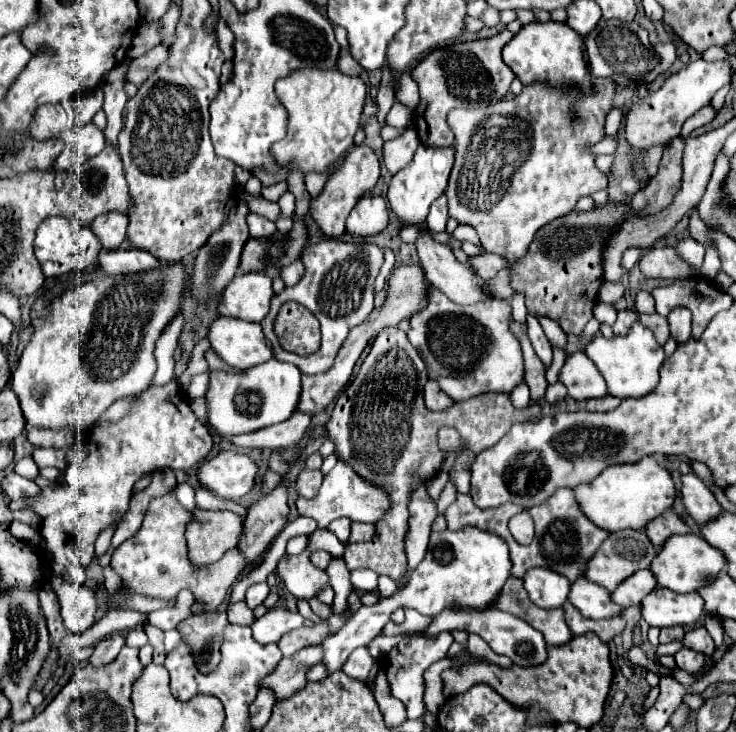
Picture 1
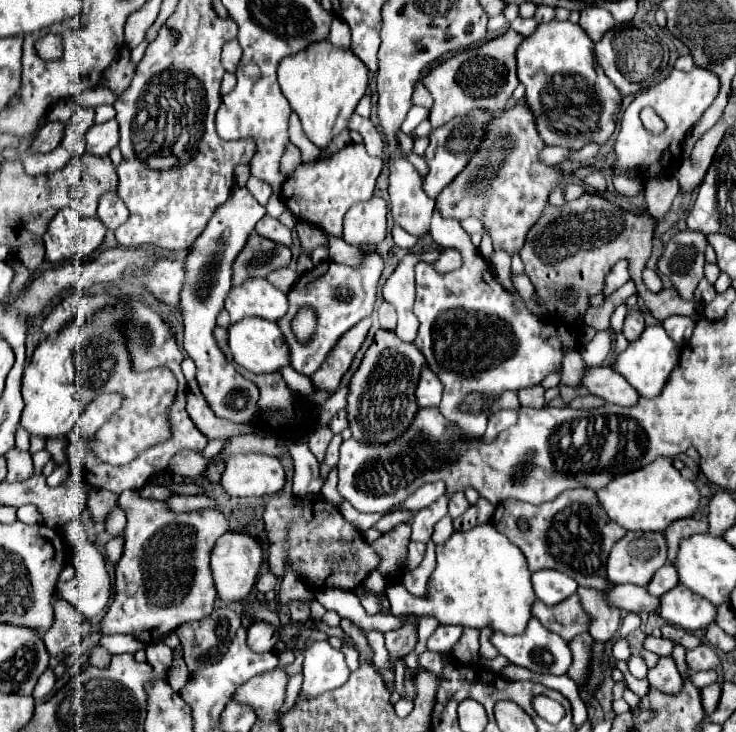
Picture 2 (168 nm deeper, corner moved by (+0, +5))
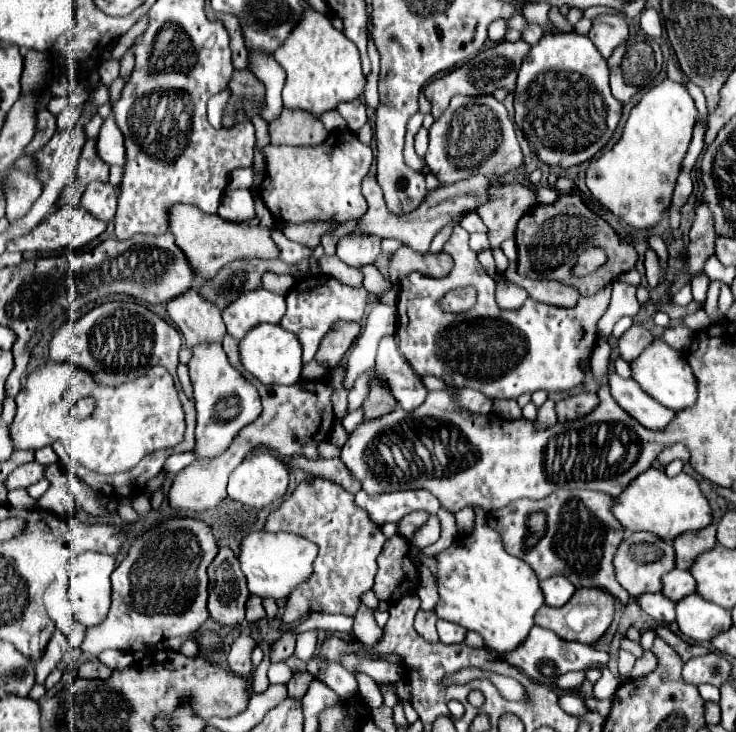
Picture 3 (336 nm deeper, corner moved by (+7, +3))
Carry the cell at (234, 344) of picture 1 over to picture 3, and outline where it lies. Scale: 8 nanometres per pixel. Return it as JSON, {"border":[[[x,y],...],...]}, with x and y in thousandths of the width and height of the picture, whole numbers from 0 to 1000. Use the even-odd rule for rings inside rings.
{"border":[[[356,441],[340,449],[334,460],[323,469],[323,482],[332,504],[359,526],[399,526],[408,518],[410,477],[405,471],[405,463],[399,460],[399,455],[378,444]]]}

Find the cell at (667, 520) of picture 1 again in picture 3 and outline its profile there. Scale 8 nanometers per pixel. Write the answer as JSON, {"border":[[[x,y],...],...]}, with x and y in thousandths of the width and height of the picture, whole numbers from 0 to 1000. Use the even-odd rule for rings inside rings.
{"border":[[[962,717],[959,723],[921,731],[913,739],[916,755],[918,755],[918,775],[921,777],[935,777],[938,766],[943,766],[943,761],[948,755],[954,755],[959,750],[967,750],[973,745],[970,728],[973,728],[973,717]]]}

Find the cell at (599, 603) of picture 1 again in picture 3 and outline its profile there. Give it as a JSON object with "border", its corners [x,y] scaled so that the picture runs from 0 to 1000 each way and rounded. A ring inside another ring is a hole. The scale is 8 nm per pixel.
{"border":[[[875,810],[864,816],[867,829],[880,837],[889,848],[897,851],[913,851],[916,848],[916,821],[899,816],[899,810]]]}

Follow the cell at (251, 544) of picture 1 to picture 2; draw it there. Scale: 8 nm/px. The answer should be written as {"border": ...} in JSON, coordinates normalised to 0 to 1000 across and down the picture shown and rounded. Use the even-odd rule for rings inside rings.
{"border":[[[306,728],[295,739],[295,745],[287,755],[287,777],[289,777],[295,816],[306,824],[333,821],[341,813],[341,805],[352,786],[355,769],[357,769],[357,755],[355,755],[355,745],[349,742],[349,736],[344,736],[333,728]]]}

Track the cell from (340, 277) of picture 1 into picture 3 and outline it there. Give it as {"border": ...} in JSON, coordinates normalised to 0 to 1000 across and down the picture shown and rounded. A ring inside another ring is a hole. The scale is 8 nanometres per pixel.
{"border":[[[416,376],[399,387],[389,403],[391,425],[380,439],[380,447],[399,455],[410,471],[410,496],[421,496],[432,480],[438,460],[459,439],[489,439],[495,433],[500,398],[495,392],[465,389],[459,381],[446,376]]]}

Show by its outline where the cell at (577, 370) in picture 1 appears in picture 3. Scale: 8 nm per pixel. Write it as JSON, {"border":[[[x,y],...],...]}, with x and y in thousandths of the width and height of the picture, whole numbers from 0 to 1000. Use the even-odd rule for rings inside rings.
{"border":[[[829,510],[829,534],[834,548],[878,586],[897,589],[916,570],[913,559],[905,559],[883,540],[878,540],[861,518],[845,518],[842,512]]]}

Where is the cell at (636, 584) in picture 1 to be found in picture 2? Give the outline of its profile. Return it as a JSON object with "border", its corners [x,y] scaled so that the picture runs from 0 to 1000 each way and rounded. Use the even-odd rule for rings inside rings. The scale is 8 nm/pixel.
{"border":[[[906,769],[904,775],[898,775],[895,780],[893,780],[893,786],[887,786],[887,791],[885,791],[885,796],[879,799],[879,805],[882,805],[882,810],[885,813],[901,813],[904,807],[912,807],[914,802],[920,802],[923,799],[923,791],[920,791],[920,777],[912,772],[912,769]]]}

